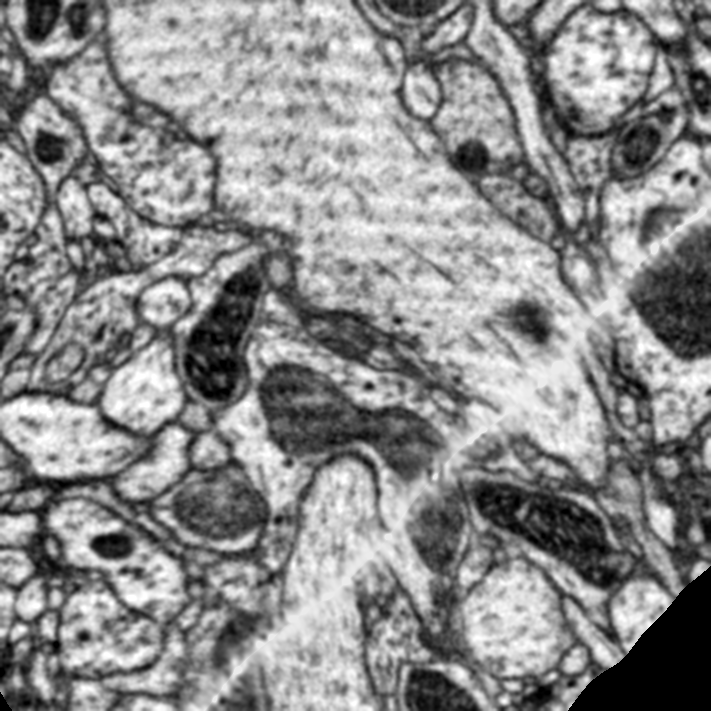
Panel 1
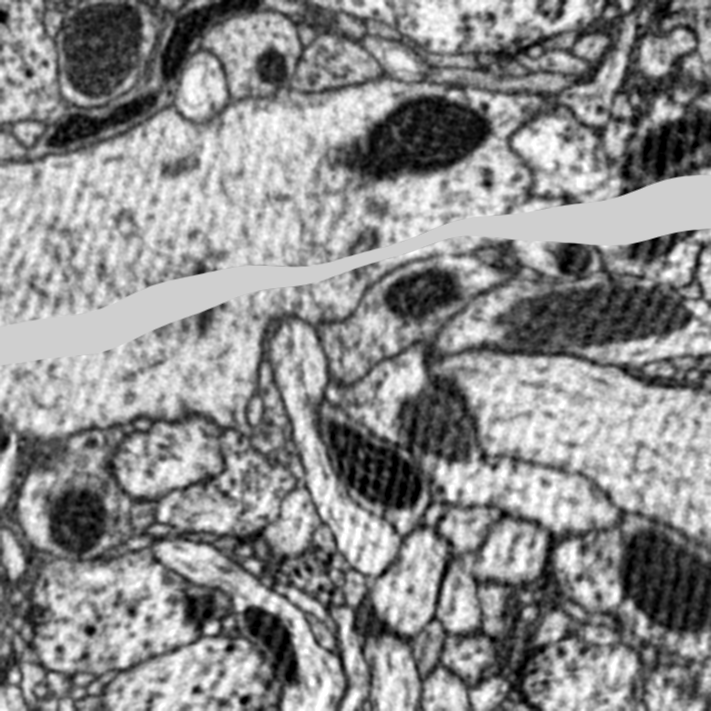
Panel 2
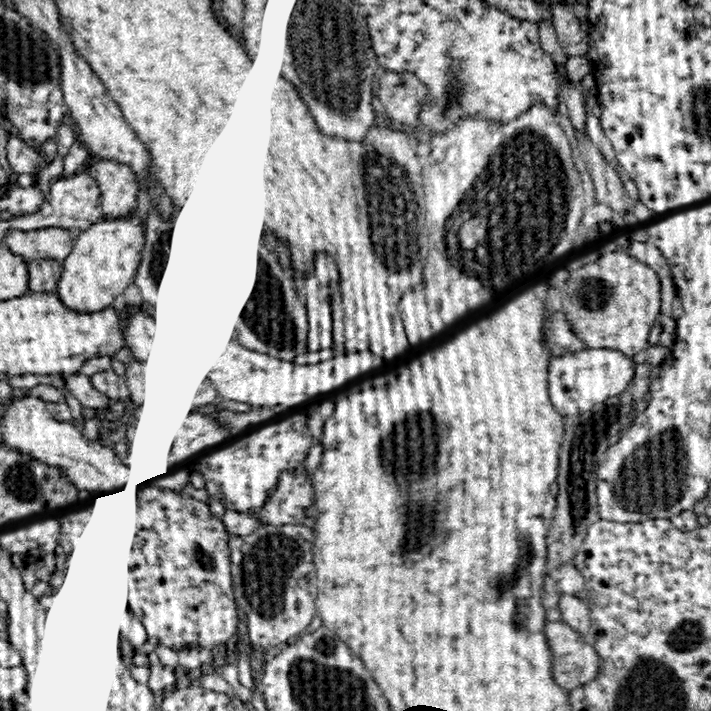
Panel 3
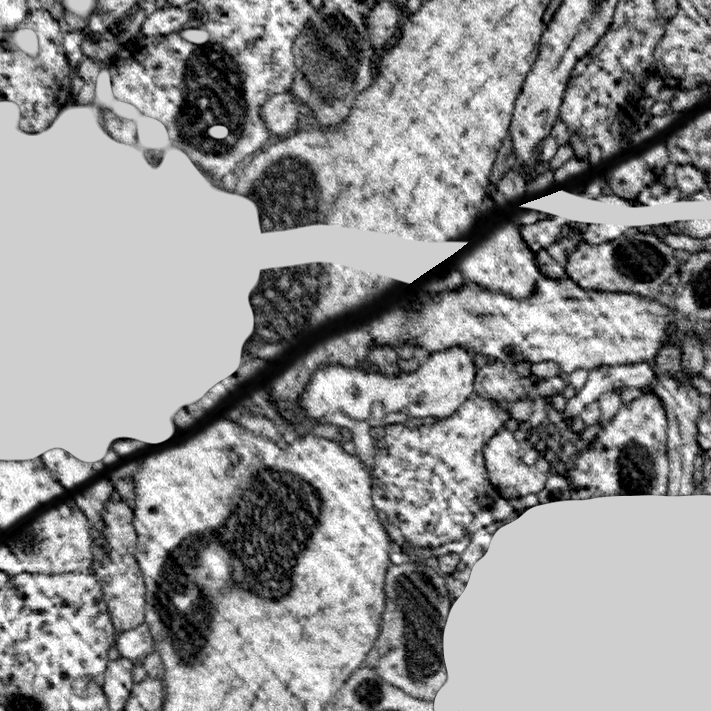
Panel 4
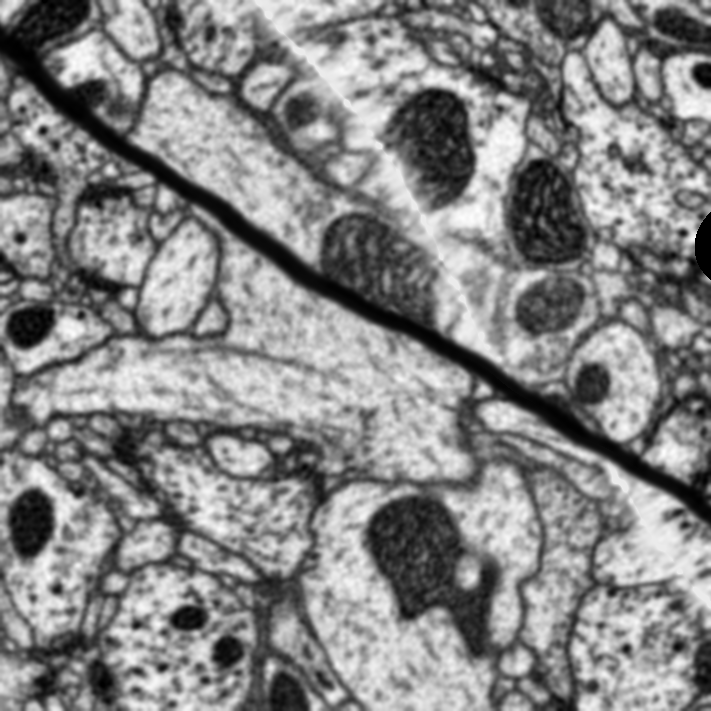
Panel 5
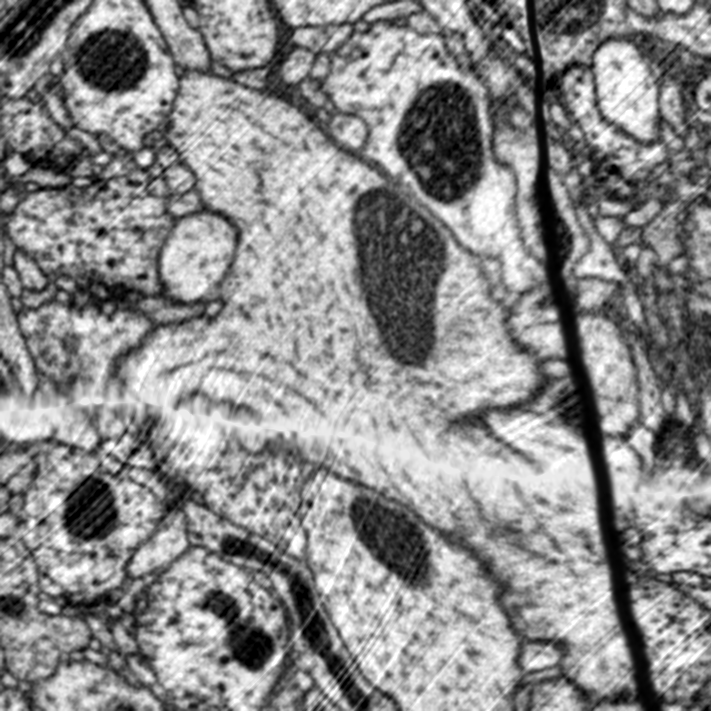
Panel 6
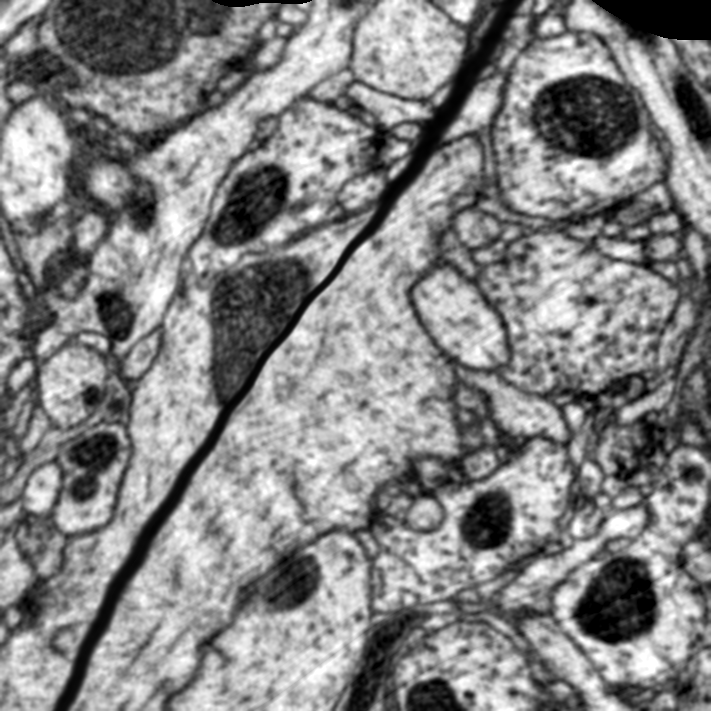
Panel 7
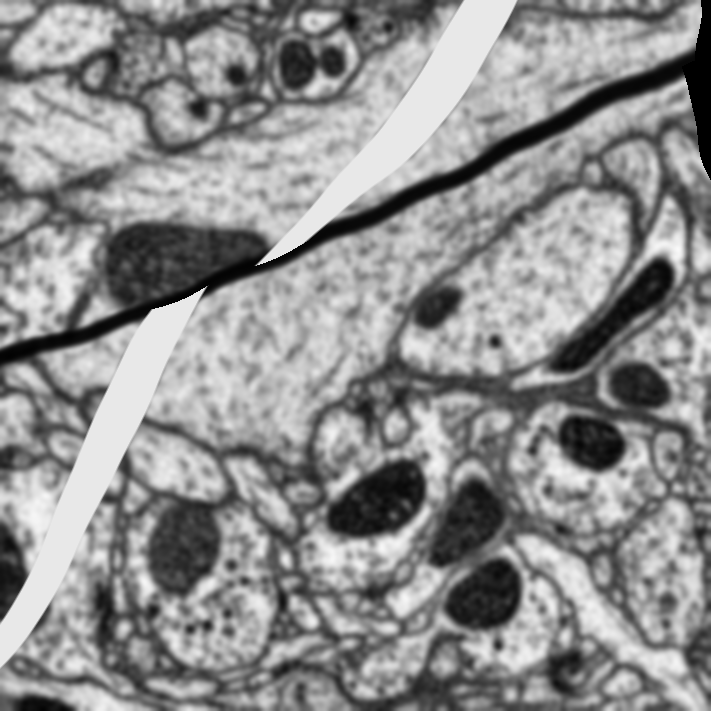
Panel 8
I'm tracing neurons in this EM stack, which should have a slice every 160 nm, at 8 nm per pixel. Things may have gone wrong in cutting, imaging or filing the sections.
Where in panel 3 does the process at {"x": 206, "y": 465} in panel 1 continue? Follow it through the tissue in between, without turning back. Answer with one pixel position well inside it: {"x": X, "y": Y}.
{"x": 118, "y": 188}

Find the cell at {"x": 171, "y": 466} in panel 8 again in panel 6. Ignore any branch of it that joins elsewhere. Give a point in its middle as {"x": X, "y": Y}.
{"x": 196, "y": 259}

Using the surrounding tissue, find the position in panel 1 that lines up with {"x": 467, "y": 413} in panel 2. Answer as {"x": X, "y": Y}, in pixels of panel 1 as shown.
{"x": 319, "y": 430}

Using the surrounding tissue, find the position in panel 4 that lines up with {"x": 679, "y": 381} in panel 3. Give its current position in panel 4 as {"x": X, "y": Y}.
{"x": 10, "y": 473}

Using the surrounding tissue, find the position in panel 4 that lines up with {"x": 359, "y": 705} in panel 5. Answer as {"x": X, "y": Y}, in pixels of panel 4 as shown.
{"x": 344, "y": 681}

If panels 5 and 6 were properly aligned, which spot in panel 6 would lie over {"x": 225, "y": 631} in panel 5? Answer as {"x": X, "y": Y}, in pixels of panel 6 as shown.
{"x": 254, "y": 624}

